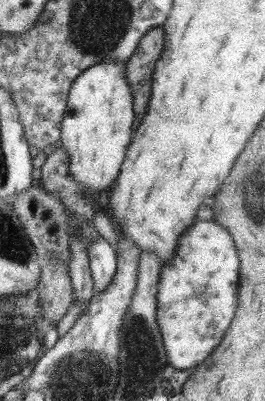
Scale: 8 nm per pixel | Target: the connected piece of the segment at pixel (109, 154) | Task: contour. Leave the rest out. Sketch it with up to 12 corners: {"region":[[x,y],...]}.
{"region":[[125,61],[79,74],[63,120],[71,177],[97,195],[131,139]]}

